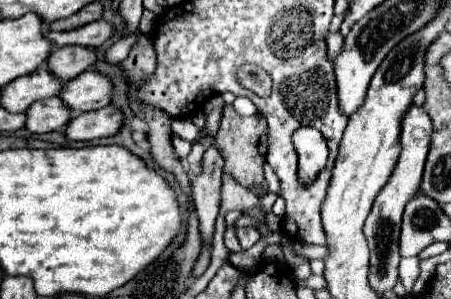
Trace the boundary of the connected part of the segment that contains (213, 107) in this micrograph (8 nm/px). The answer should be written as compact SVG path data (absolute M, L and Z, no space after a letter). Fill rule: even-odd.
M215 95L204 105L203 112L207 115L207 127L209 127L209 133L215 135L217 133L217 125L219 125L219 119L222 118L222 112L225 103L221 95Z

